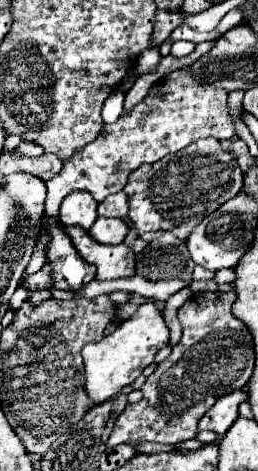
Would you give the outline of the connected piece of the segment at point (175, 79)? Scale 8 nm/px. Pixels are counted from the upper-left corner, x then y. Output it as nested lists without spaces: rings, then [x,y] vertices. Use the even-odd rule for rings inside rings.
[[[189,68],[175,70],[153,84],[149,94],[133,110],[125,112],[115,124],[105,124],[97,140],[89,142],[69,160],[63,160],[61,172],[47,182],[45,216],[57,220],[59,224],[59,204],[69,192],[85,190],[97,202],[101,202],[109,194],[121,192],[129,174],[141,164],[153,164],[163,156],[209,136],[221,142],[233,140],[237,136],[227,104],[227,92],[223,88],[205,88],[199,80],[193,78]]]

